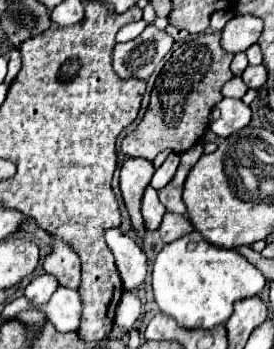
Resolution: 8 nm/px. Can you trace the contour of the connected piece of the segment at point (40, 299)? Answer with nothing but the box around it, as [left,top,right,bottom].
[25,274,57,304]

